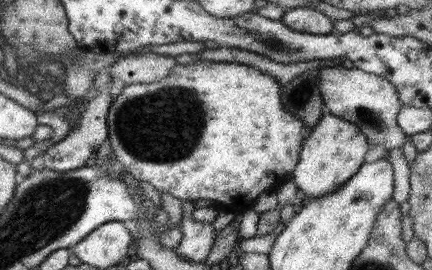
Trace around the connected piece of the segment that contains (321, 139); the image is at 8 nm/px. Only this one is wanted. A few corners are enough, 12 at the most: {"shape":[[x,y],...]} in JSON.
{"shape":[[324,114],[291,174],[310,199],[341,188],[365,163],[362,130]]}

